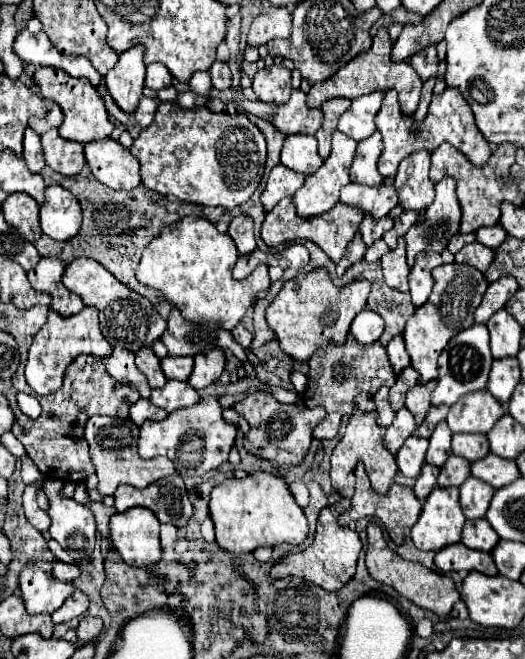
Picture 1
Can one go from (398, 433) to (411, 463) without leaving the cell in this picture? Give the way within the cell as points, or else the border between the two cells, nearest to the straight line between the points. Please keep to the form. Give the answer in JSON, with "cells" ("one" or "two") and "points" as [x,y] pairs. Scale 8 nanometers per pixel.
{"cells":"two","points":[[396,455],[397,452],[401,449],[401,446],[403,446],[403,444],[405,443],[405,440],[407,440],[409,436],[413,435]]}

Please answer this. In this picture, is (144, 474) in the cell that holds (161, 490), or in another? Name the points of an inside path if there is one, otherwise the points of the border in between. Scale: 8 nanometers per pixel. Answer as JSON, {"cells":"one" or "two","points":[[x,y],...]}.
{"cells":"two","points":[[113,495],[121,484],[145,489],[149,484],[176,473]]}

